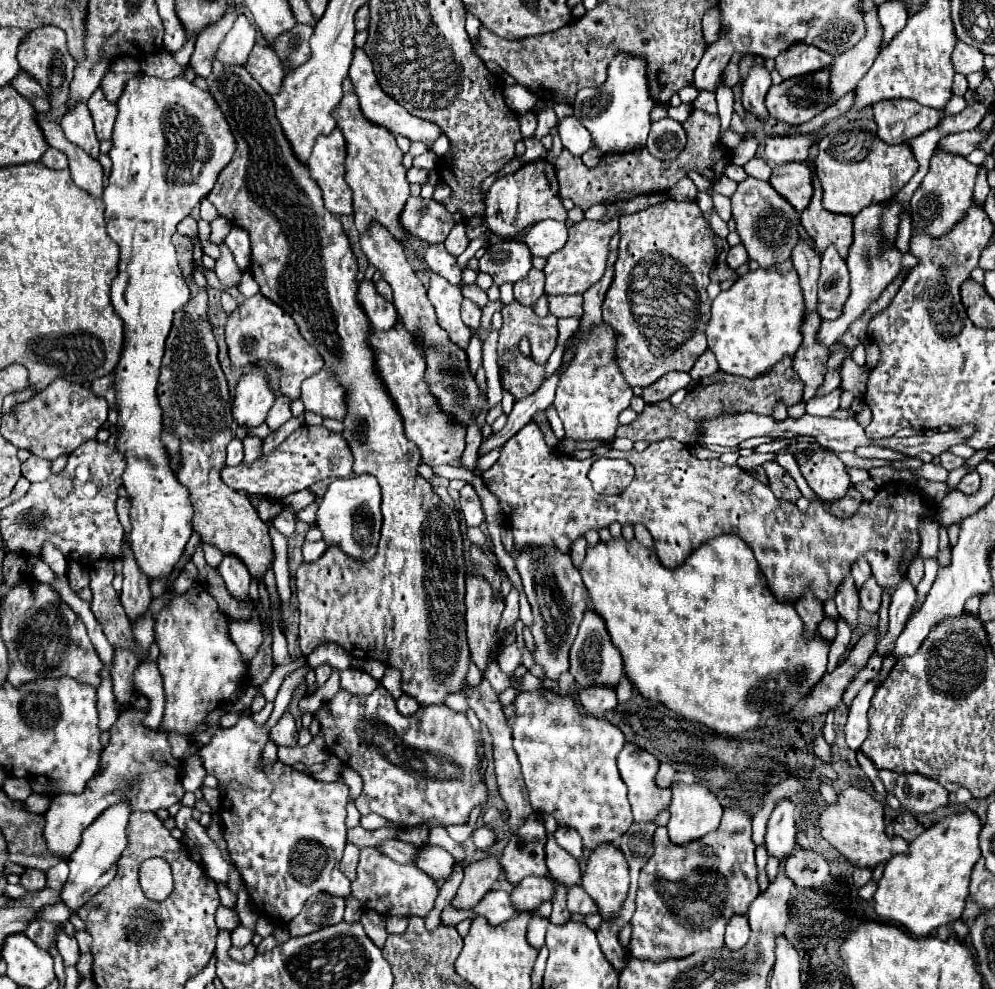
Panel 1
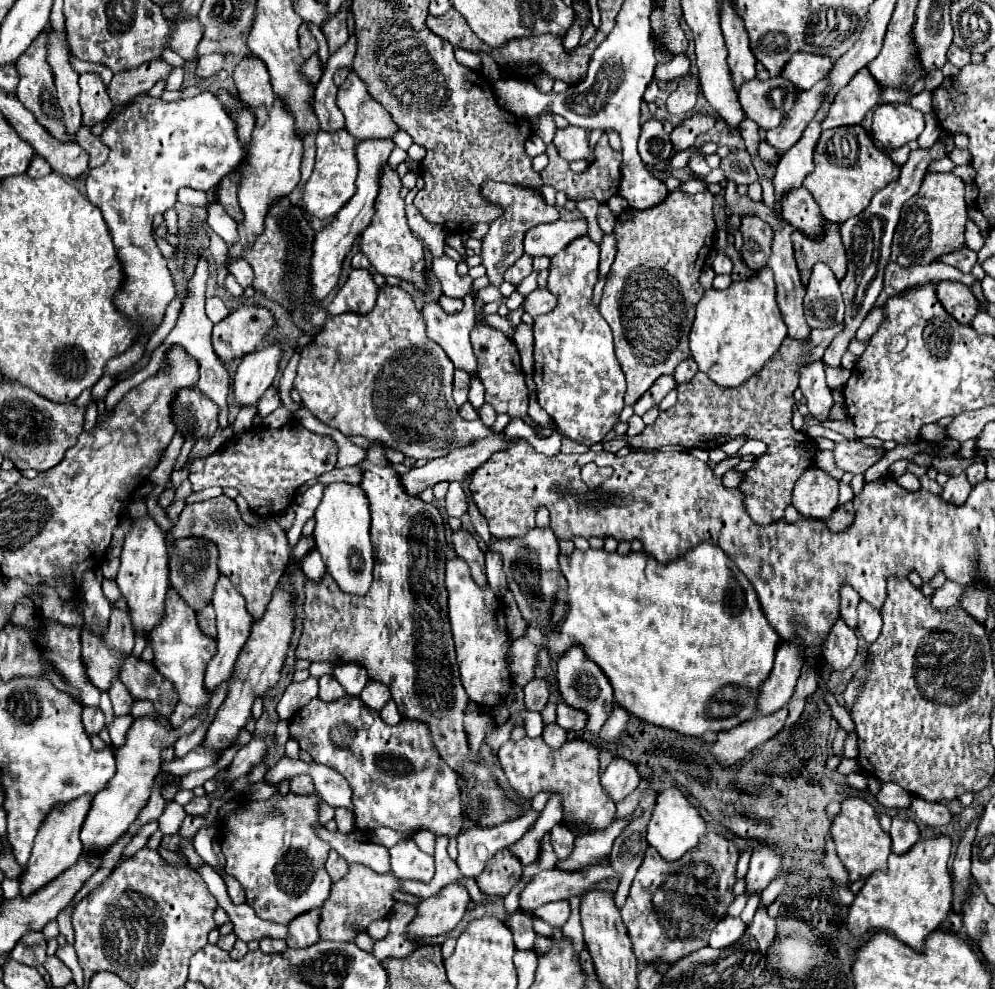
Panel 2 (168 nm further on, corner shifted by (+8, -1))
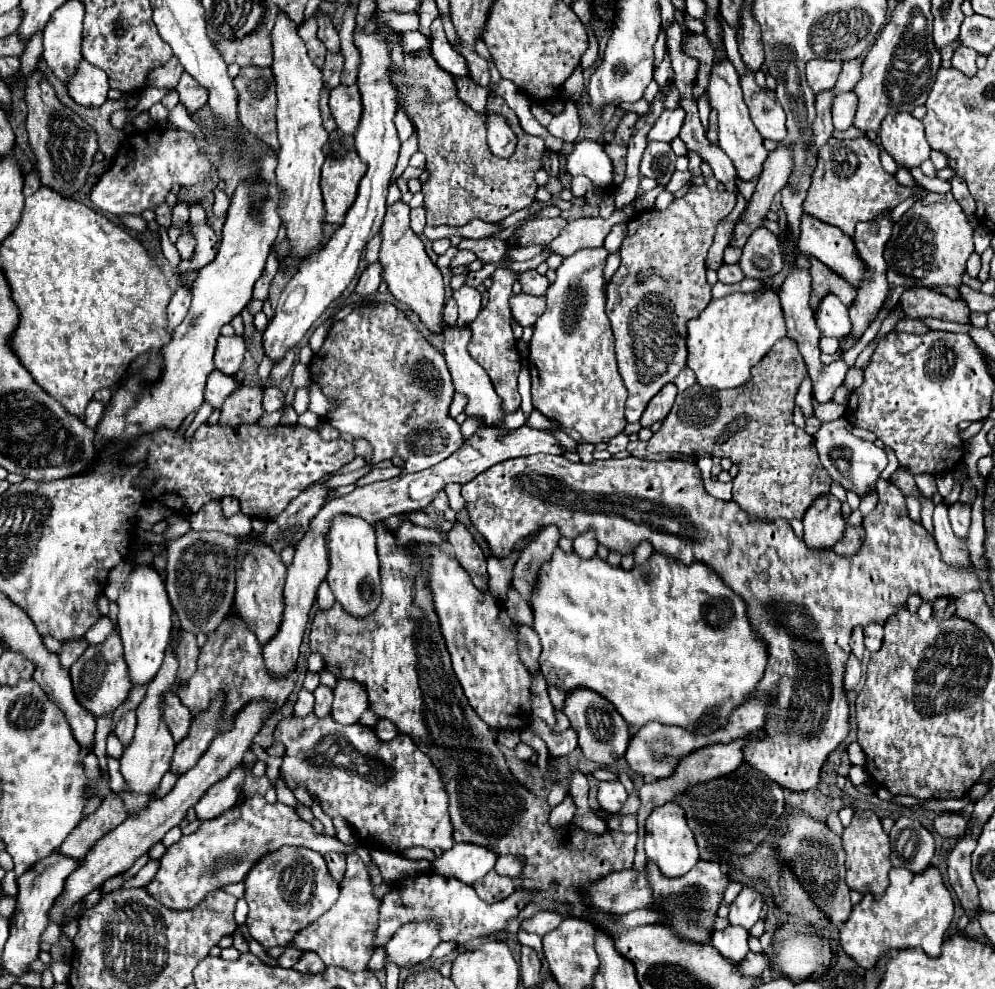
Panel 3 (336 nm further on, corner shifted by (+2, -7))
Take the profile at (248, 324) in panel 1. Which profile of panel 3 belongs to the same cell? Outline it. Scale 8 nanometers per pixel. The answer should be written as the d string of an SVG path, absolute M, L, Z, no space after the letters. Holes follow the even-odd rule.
M220 336L218 346L216 346L216 354L214 354L216 370L220 370L226 376L232 376L242 366L244 352L246 352L244 340L240 336L232 336L232 338Z

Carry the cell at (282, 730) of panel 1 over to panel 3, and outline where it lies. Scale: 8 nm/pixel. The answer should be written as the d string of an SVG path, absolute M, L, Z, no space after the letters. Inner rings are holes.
M238 766L230 776L210 786L208 792L202 796L202 800L194 806L196 818L204 822L204 820L212 820L220 816L222 812L230 810L240 798L242 782L244 782L244 768Z

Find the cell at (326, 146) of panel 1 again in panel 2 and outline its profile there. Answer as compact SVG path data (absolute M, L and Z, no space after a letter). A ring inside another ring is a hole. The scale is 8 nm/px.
M344 128L338 132L318 132L316 138L316 164L310 180L304 184L302 200L308 214L316 218L332 218L336 216L342 206L356 194L356 174L358 174L358 160L356 160L356 138L348 134Z

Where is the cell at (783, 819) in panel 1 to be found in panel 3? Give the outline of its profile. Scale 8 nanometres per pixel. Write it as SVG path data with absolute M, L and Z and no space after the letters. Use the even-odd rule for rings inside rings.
M742 888L738 898L730 904L728 922L732 926L742 926L750 930L760 918L760 910L762 910L762 894L758 894L752 888Z

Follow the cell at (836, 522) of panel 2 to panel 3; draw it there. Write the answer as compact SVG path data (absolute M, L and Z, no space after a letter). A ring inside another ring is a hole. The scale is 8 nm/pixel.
M848 526L844 532L844 538L832 548L838 556L852 556L858 552L858 548L864 542L864 528L862 526Z

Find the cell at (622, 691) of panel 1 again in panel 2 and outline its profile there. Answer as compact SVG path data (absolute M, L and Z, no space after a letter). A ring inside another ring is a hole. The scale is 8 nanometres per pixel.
M614 704L610 718L604 722L604 726L600 730L600 738L602 740L616 740L626 730L626 724L628 724L628 712L624 708L620 708L618 704Z

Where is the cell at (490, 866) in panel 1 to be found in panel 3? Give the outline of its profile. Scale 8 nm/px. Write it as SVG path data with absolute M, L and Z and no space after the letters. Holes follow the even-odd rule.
M434 922L406 924L406 928L400 928L384 946L386 960L400 968L412 968L426 962L438 944L438 926Z

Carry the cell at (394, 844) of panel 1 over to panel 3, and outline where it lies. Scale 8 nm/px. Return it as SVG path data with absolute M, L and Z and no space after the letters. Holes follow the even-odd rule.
M252 794L218 818L202 822L194 834L182 836L176 844L166 848L164 856L160 858L160 868L146 886L146 892L170 910L190 910L198 906L210 892L234 882L242 882L256 862L270 852L280 850L282 846L306 846L322 856L326 852L348 852L348 846L334 836L316 834L312 824L304 822L292 808L280 802L268 804L264 796Z

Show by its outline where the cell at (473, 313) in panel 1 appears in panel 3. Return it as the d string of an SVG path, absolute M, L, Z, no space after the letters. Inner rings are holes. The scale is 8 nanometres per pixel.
M452 298L446 300L446 306L444 306L444 322L448 326L454 326L456 324L456 316L458 316L458 306Z

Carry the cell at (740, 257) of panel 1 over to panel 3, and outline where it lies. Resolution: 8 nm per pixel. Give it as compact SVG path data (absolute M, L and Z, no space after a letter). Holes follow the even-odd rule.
M722 264L718 270L718 278L722 284L736 284L744 278L744 274L738 264Z

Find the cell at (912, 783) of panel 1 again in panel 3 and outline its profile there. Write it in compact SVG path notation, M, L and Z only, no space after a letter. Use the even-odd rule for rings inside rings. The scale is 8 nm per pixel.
M940 814L934 820L934 830L940 836L964 836L968 828L968 820L962 814Z

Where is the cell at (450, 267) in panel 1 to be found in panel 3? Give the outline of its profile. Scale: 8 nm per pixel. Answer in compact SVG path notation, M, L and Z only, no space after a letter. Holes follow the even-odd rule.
M462 286L460 290L456 290L454 294L454 300L458 302L458 308L460 308L460 314L458 314L458 328L464 328L464 326L470 326L476 316L480 314L482 310L482 304L480 304L480 292L476 288L470 288L470 286Z

